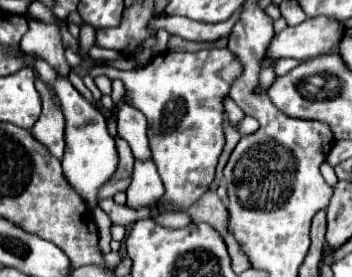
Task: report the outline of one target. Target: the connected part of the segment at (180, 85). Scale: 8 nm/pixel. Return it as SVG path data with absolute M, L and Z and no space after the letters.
M202 49L196 53L158 53L140 71L118 71L114 67L94 67L92 77L106 75L122 79L126 85L126 103L136 107L148 119L148 141L152 159L164 181L164 197L152 205L154 215L166 211L164 203L172 203L174 211L194 205L214 181L218 157L224 149L224 97L232 83L242 75L240 59L228 49Z

